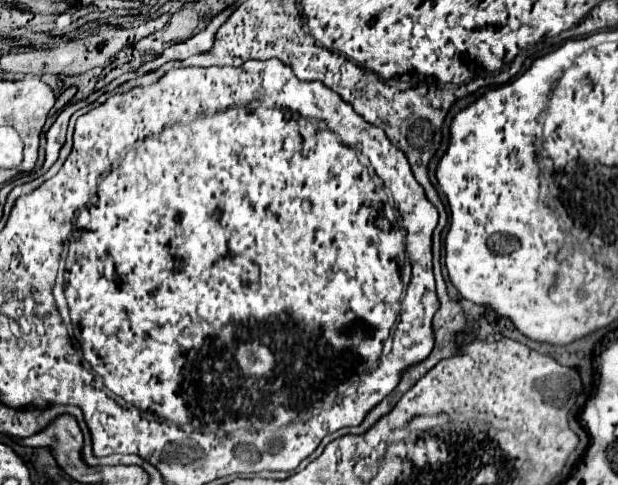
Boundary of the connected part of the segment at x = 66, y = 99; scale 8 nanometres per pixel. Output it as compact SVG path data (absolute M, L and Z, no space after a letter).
M75 85L64 89L60 95L57 97L55 105L50 112L50 114L57 113L60 109L63 109L65 105L69 104L71 99L74 97L74 95L77 93L77 87Z

